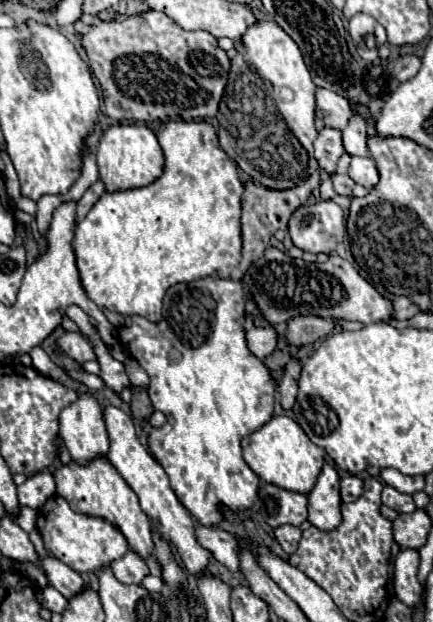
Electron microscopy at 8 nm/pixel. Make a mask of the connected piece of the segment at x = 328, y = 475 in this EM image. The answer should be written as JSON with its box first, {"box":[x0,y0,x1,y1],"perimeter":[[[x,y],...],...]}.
{"box":[309,464,341,530],"perimeter":[[[325,464],[309,494],[309,522],[319,530],[333,530],[341,522],[339,506],[339,474],[331,464]]]}

